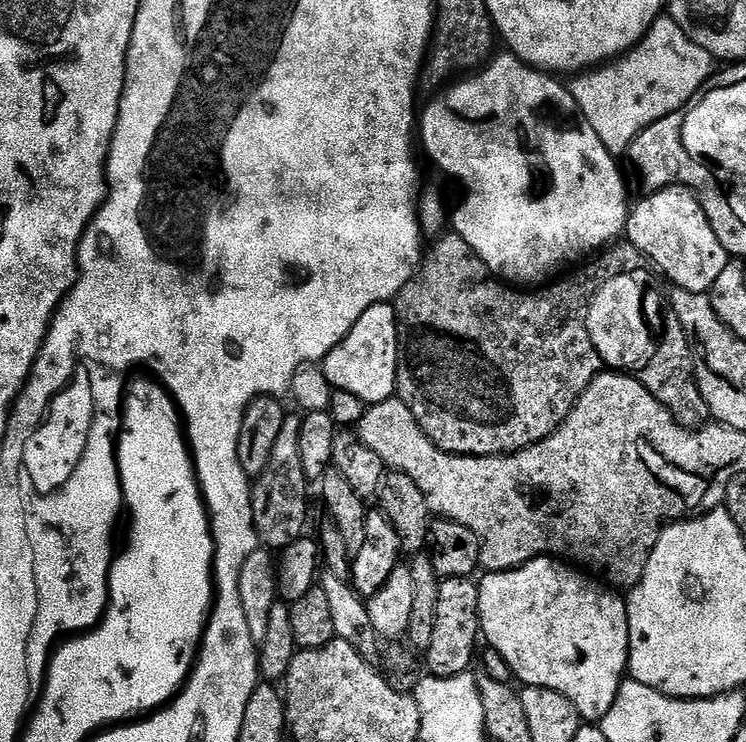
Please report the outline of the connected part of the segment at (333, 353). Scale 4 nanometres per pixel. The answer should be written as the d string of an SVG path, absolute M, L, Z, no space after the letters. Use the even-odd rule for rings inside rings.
M391 303L375 304L354 322L350 334L330 350L322 362L326 378L335 390L354 394L364 405L386 402L396 396L396 371L398 370L398 330L396 309Z

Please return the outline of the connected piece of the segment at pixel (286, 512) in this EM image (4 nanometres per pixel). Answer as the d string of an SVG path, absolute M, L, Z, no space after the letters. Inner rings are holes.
M285 415L282 430L274 441L270 462L252 484L252 524L256 527L257 541L268 550L279 550L301 539L308 524L310 482L302 470L302 453L298 451L300 421L299 415Z

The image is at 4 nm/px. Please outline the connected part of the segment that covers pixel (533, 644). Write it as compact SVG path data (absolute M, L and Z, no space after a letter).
M539 556L517 568L505 572L490 572L479 577L480 585L480 630L487 647L492 648L510 666L513 677L521 680L521 685L530 688L545 688L554 690L566 698L570 698L572 705L578 710L581 721L599 722L606 714L610 714L610 706L614 706L614 698L618 698L620 685L626 679L628 672L628 647L630 646L630 626L628 625L628 605L623 595L617 594L611 587L605 586L599 579L585 574L579 567L565 562L560 558Z

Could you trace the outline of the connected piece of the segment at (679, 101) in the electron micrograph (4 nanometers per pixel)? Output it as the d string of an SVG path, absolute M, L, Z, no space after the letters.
M661 14L643 40L623 56L577 75L570 84L580 112L594 126L594 134L613 154L627 153L643 128L687 104L713 75L714 57L690 42L671 16Z

